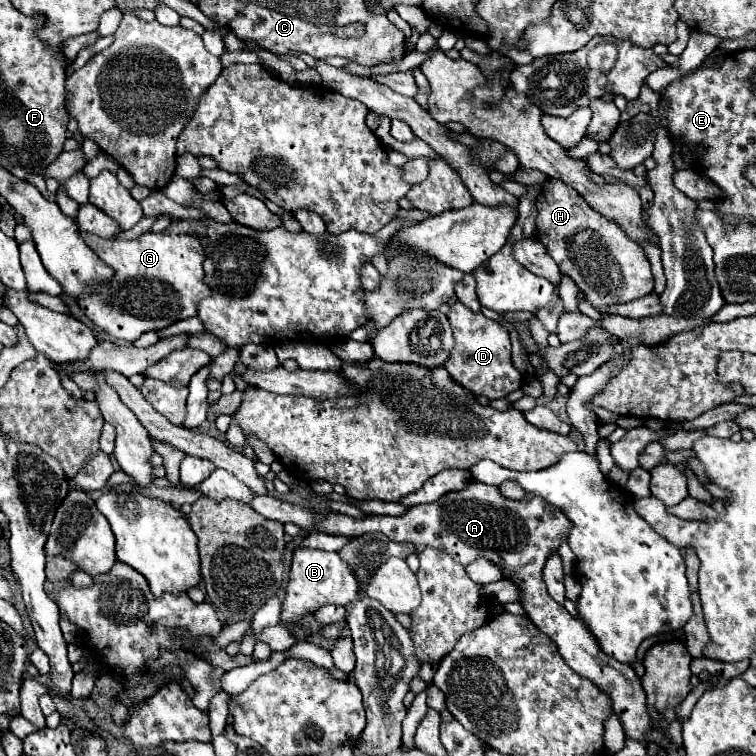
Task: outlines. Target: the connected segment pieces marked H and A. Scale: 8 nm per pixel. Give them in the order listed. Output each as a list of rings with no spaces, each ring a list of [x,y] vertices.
[[[549,178],[535,206],[539,210],[535,218],[537,240],[543,242],[561,274],[569,276],[579,286],[591,306],[601,308],[631,302],[633,298],[653,292],[653,274],[643,248],[633,242],[617,222],[601,218],[575,188],[559,178]]]
[[[473,482],[469,490],[445,494],[445,498],[439,498],[439,502],[411,506],[403,516],[369,516],[353,520],[345,514],[327,514],[325,518],[321,518],[309,510],[303,510],[301,506],[287,504],[273,496],[253,496],[249,506],[269,520],[277,520],[281,524],[293,522],[301,528],[317,528],[327,534],[361,536],[367,532],[383,532],[393,542],[413,542],[417,550],[427,544],[437,546],[453,554],[453,558],[457,558],[463,566],[473,562],[477,556],[485,556],[501,568],[505,578],[513,580],[521,588],[521,604],[525,606],[529,618],[557,644],[567,666],[573,668],[579,676],[591,680],[605,694],[609,694],[609,698],[613,700],[613,710],[619,714],[625,728],[625,734],[629,738],[645,742],[645,734],[653,728],[653,724],[645,708],[645,690],[635,670],[629,664],[621,664],[615,658],[609,658],[599,648],[595,636],[585,628],[585,624],[573,618],[561,604],[553,602],[553,598],[549,598],[545,590],[541,572],[547,556],[557,550],[561,538],[567,538],[569,534],[569,518],[565,518],[565,514],[561,514],[561,510],[557,510],[555,506],[549,506],[547,502],[541,502],[541,498],[533,496],[525,496],[523,500],[509,500],[501,496],[497,486],[481,482]]]

